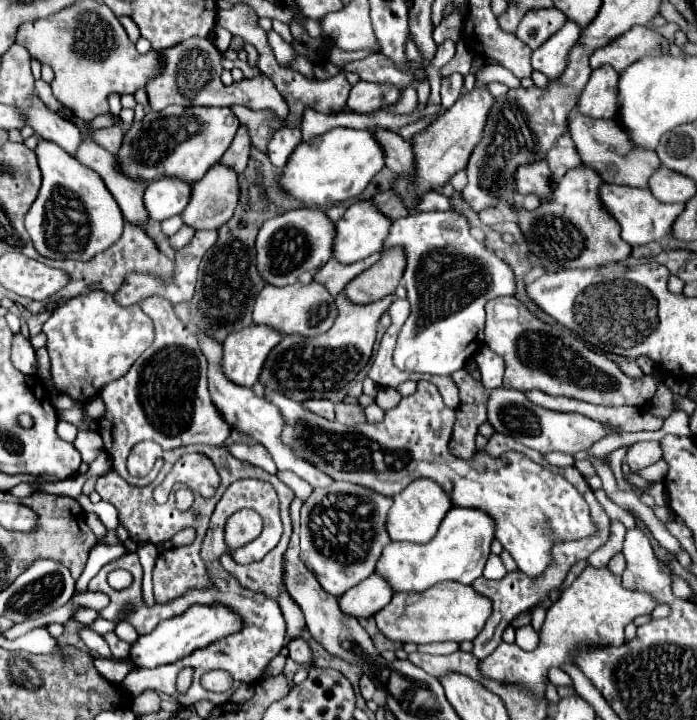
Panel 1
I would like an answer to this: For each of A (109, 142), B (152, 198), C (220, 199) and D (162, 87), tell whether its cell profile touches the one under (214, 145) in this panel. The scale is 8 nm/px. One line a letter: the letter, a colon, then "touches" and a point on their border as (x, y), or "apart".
A: touches (120, 144)
B: touches (170, 176)
C: touches (206, 172)
D: touches (188, 106)

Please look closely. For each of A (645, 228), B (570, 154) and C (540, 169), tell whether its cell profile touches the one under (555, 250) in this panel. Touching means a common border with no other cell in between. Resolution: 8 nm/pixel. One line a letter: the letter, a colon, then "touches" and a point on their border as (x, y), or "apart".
A: touches (612, 217)
B: touches (566, 171)
C: touches (551, 195)

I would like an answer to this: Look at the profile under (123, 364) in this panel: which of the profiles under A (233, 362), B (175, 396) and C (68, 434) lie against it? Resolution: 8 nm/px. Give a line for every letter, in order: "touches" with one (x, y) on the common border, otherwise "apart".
A: apart
B: touches (141, 353)
C: touches (69, 422)

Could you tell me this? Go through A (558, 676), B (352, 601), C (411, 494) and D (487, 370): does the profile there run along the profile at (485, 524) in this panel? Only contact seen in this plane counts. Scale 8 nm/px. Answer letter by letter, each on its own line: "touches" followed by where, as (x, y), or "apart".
A: apart
B: touches (386, 581)
C: touches (431, 537)
D: apart

